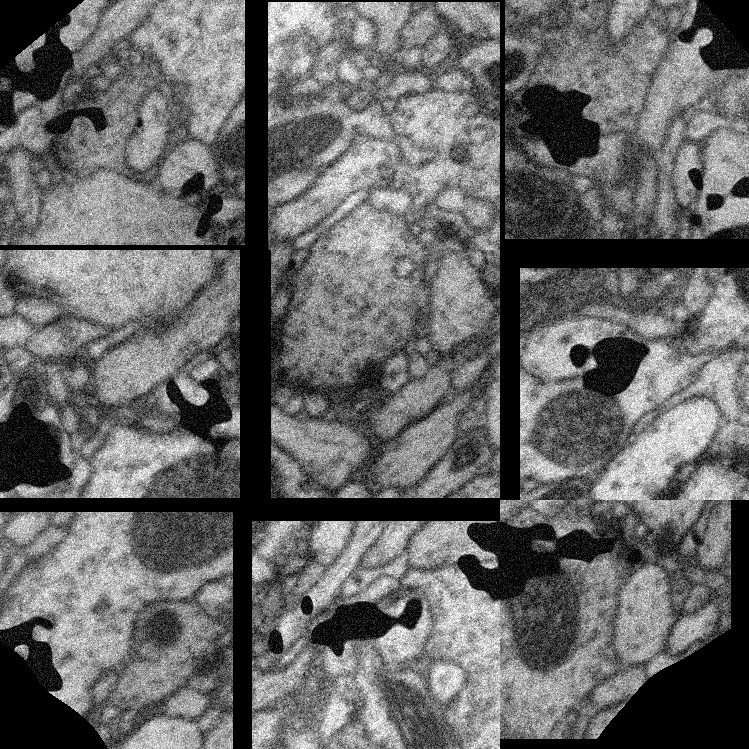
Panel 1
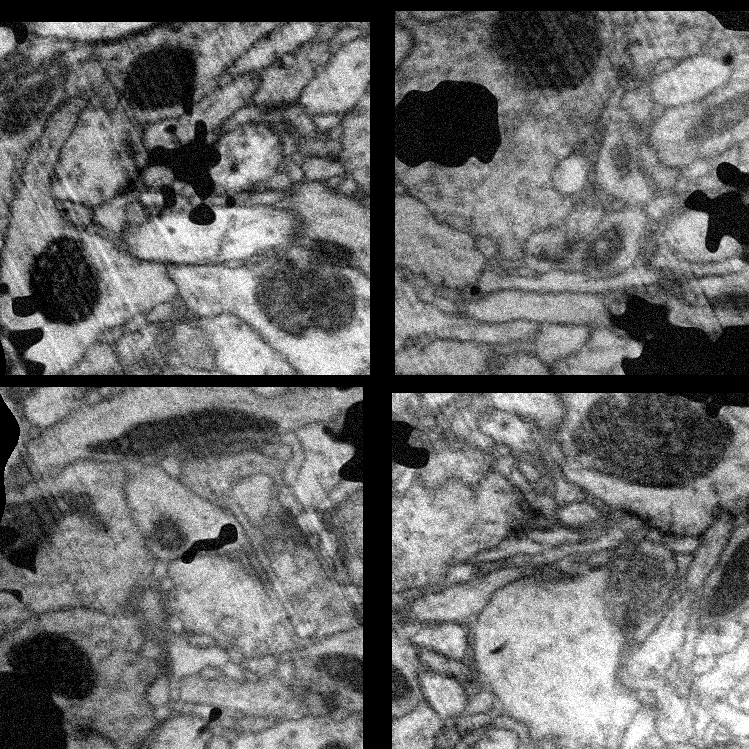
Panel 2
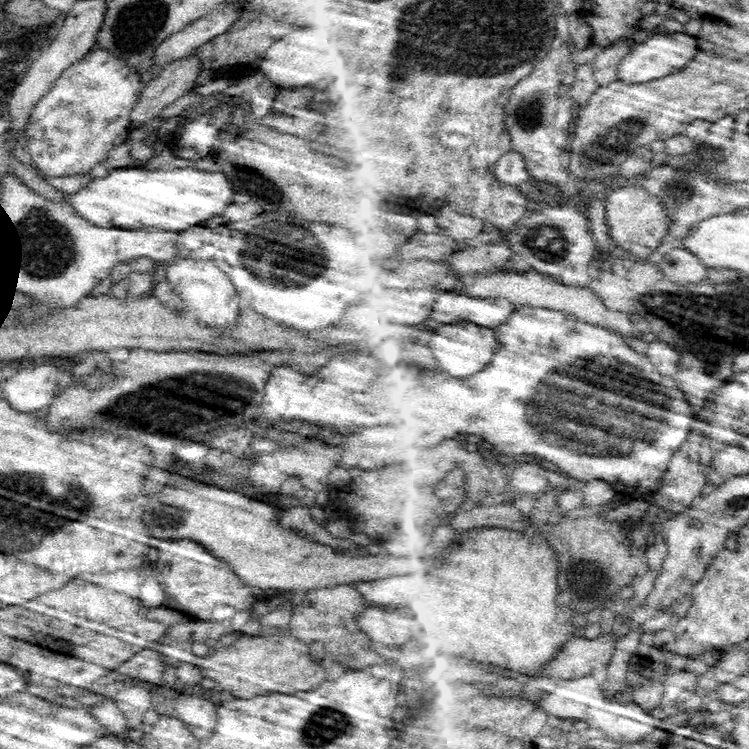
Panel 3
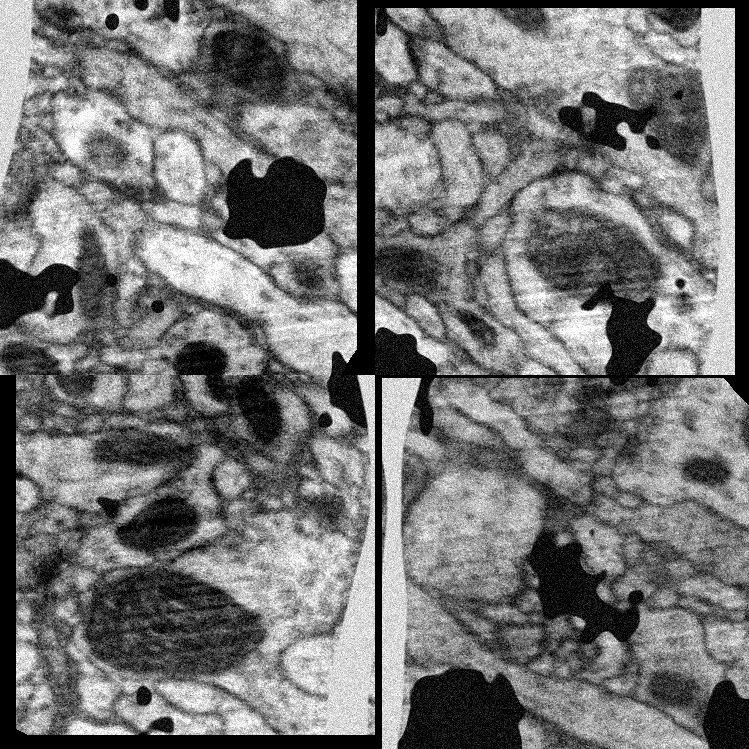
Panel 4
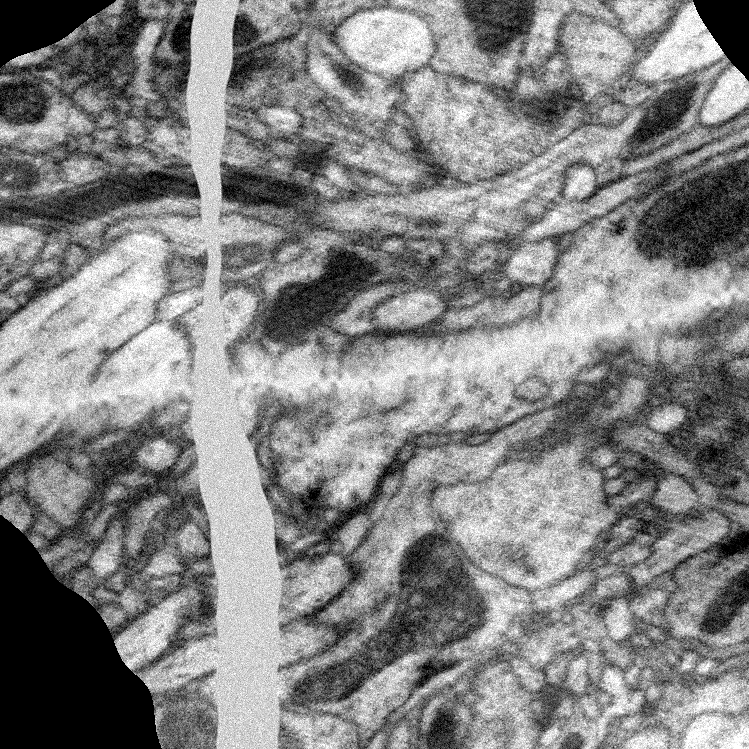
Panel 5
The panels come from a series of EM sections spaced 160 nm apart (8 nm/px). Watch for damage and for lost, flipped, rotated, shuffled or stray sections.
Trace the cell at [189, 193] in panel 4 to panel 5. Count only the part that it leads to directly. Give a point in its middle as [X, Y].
[581, 182]

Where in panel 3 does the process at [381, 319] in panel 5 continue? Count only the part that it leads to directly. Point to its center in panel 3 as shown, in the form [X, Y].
[462, 349]

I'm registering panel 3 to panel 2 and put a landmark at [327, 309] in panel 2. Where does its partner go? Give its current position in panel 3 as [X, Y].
[304, 270]

